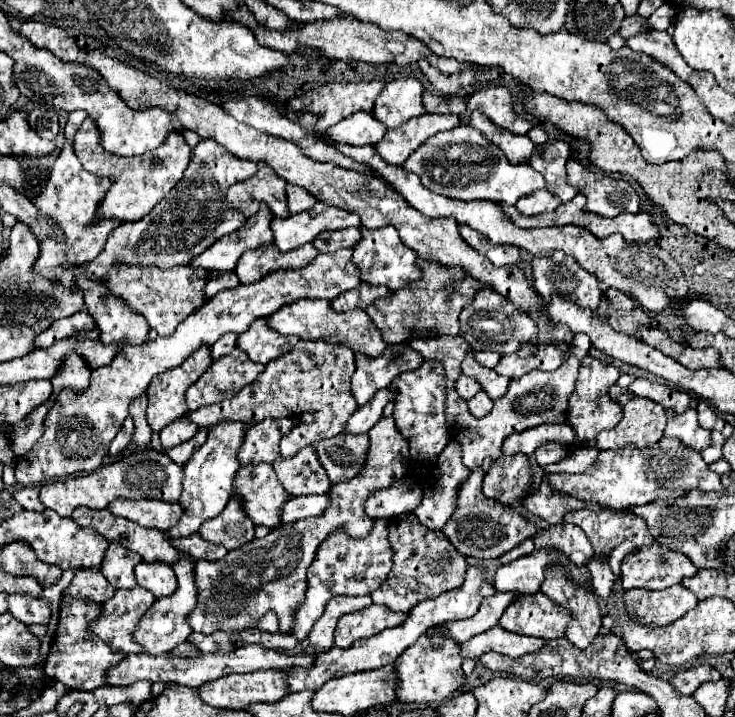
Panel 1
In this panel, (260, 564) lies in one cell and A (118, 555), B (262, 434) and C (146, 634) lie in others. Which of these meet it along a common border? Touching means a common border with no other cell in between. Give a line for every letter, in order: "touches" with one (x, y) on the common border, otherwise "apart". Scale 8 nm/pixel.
A: apart
B: apart
C: touches (197, 596)

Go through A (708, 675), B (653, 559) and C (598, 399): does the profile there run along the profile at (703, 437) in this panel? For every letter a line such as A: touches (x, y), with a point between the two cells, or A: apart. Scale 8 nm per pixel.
A: apart
B: apart
C: apart

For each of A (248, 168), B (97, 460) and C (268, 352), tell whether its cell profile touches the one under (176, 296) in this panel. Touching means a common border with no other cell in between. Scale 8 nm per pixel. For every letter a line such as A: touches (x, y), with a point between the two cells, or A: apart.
A: touches (143, 267)
B: touches (183, 320)
C: apart

